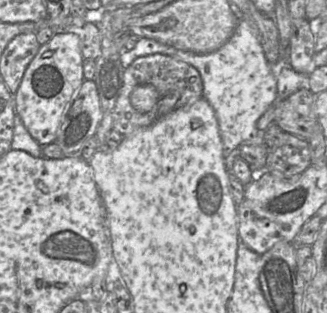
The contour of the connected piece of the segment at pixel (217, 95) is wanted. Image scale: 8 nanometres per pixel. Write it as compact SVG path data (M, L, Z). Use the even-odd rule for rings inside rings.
M238 19L230 39L212 53L196 54L141 37L132 50L121 53L120 61L126 69L136 58L156 53L184 61L199 71L203 82L203 98L213 108L218 121L227 171L233 172L233 164L240 158L242 145L265 144L264 131L257 128L257 121L277 100L277 73L274 73L265 57L258 33L247 20Z

